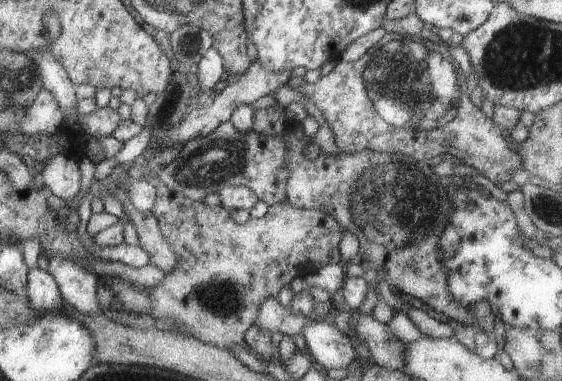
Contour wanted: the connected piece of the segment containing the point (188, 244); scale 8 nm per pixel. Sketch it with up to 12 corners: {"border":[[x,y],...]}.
{"border":[[155,182],[179,256],[147,314],[243,347],[299,270],[341,262],[333,216],[237,224]]}

